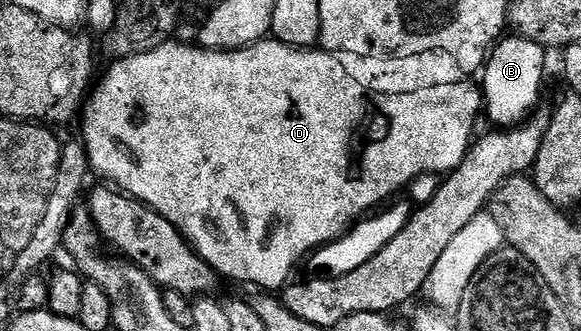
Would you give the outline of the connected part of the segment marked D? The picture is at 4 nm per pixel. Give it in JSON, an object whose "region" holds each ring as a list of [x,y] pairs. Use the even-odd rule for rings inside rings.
{"region":[[[172,40],[165,43],[163,46],[158,46],[152,50],[147,50],[143,54],[130,54],[127,58],[119,58],[107,70],[107,75],[99,82],[99,87],[90,91],[89,97],[85,102],[85,109],[82,111],[81,119],[83,118],[83,135],[81,141],[84,148],[87,150],[87,161],[91,163],[91,169],[97,175],[103,177],[104,183],[110,184],[112,187],[118,188],[122,193],[129,198],[136,198],[139,202],[143,202],[150,208],[156,210],[161,216],[165,216],[165,220],[169,220],[174,226],[183,233],[184,238],[191,243],[192,250],[205,259],[216,274],[224,279],[232,278],[235,282],[248,282],[251,286],[264,286],[264,291],[275,292],[280,288],[288,285],[287,277],[291,274],[291,269],[301,263],[312,252],[320,247],[326,247],[328,244],[339,238],[354,223],[356,220],[362,219],[370,206],[375,206],[378,202],[386,200],[390,194],[398,192],[402,186],[410,184],[414,178],[419,178],[422,174],[439,174],[438,176],[446,175],[452,170],[456,170],[461,164],[461,160],[467,155],[467,150],[470,148],[473,141],[473,135],[476,133],[475,121],[481,118],[481,111],[484,109],[484,98],[478,85],[470,86],[470,81],[454,82],[453,84],[437,84],[433,88],[421,88],[417,92],[409,92],[408,94],[372,94],[365,89],[361,84],[357,84],[357,80],[353,80],[353,76],[349,76],[346,65],[334,53],[328,52],[322,48],[300,48],[297,46],[286,46],[283,42],[274,40],[264,40],[262,42],[254,42],[252,46],[246,46],[240,50],[205,50],[198,44],[192,46],[182,46],[178,40]]]}

